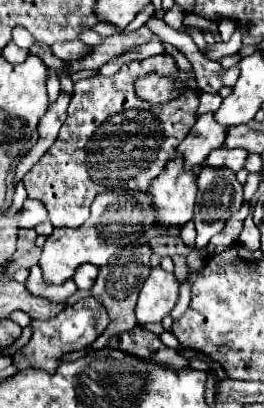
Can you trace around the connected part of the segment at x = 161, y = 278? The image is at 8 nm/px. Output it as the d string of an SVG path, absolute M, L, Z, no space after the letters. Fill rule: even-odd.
M161 265L153 267L149 279L141 287L137 301L137 323L159 323L171 313L179 299L179 287L175 273L167 273Z

